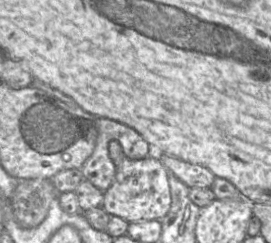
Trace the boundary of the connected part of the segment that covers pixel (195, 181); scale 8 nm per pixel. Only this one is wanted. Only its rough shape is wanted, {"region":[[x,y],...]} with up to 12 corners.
{"region":[[170,155],[158,157],[189,188],[210,188],[205,166]]}

